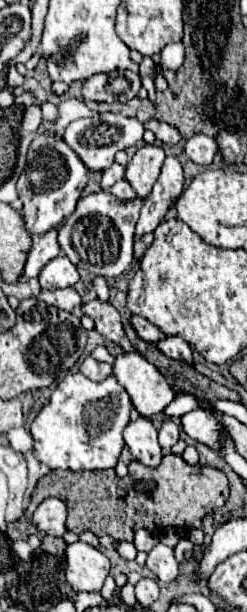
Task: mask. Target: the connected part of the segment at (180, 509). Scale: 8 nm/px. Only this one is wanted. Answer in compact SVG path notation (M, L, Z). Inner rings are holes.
M164 455L158 467L146 467L138 461L128 465L128 475L122 479L112 469L96 471L50 471L44 475L32 493L32 503L24 513L22 523L28 523L34 509L46 497L60 497L68 507L68 531L80 535L92 531L96 537L108 533L112 539L132 541L136 529L148 529L160 535L166 527L180 531L198 529L204 515L216 511L228 499L228 479L212 467L190 467L180 455Z

